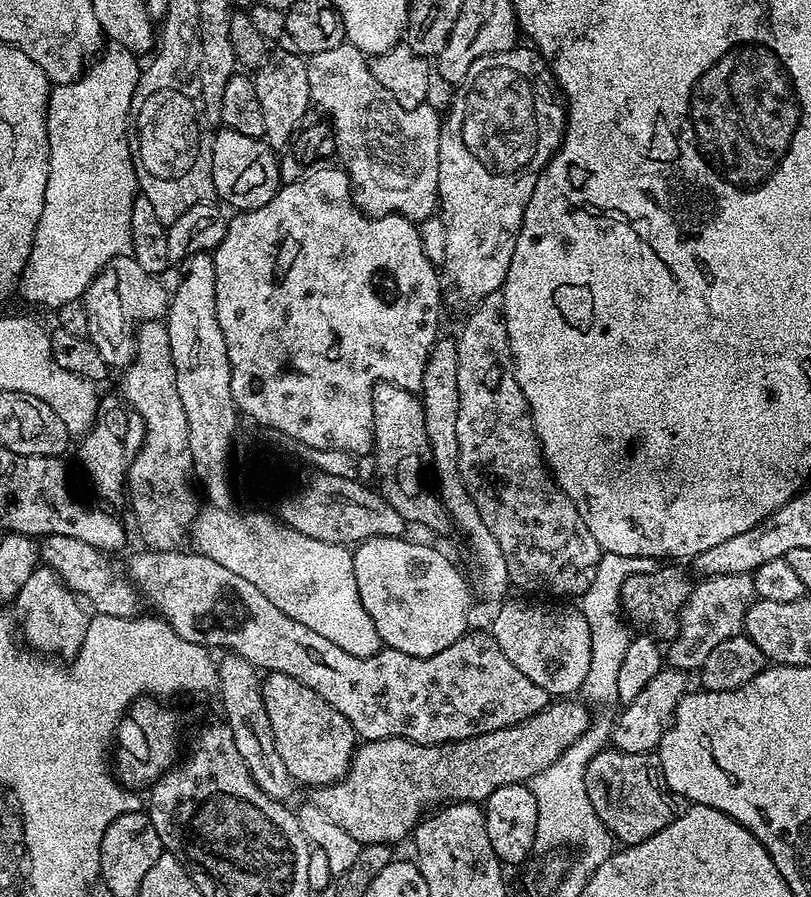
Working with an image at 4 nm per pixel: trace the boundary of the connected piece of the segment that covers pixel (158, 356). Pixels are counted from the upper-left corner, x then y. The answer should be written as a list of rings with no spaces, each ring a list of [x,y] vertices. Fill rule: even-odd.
[[[148,320],[135,329],[135,355],[131,363],[123,369],[124,396],[127,407],[136,412],[144,423],[144,436],[140,449],[131,457],[128,465],[126,495],[132,499],[132,512],[136,515],[136,524],[144,536],[180,536],[184,524],[191,525],[198,515],[198,503],[192,488],[188,485],[188,476],[193,475],[188,441],[188,423],[182,398],[178,398],[174,358],[170,350],[170,334],[167,323]]]

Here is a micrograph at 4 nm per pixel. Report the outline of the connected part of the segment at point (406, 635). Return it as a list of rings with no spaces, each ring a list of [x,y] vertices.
[[[375,536],[372,540],[363,541],[363,543],[355,549],[352,561],[354,562],[360,597],[368,613],[374,618],[374,624],[380,634],[381,641],[383,641],[387,647],[393,648],[394,650],[402,650],[402,654],[429,656],[430,654],[438,654],[438,650],[446,650],[446,646],[450,646],[459,636],[463,636],[465,632],[469,631],[468,592],[470,596],[470,584],[466,576],[463,576],[438,549],[431,548],[428,544],[415,544],[414,541],[408,539],[409,538],[401,538],[398,536]]]

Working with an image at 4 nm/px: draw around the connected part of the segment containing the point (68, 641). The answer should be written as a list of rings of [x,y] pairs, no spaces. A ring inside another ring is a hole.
[[[38,566],[32,571],[30,578],[26,578],[26,583],[22,585],[22,590],[18,590],[14,608],[20,611],[20,628],[24,631],[24,640],[29,644],[29,649],[37,648],[32,650],[37,653],[45,652],[40,653],[45,657],[74,658],[79,654],[86,638],[90,616],[76,593],[68,589],[67,584],[53,568]]]

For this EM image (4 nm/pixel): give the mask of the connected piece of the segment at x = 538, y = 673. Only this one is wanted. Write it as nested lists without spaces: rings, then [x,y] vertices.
[[[513,598],[503,601],[497,608],[499,608],[492,625],[490,625],[490,631],[494,636],[495,640],[498,642],[498,646],[501,647],[502,652],[506,654],[506,658],[510,659],[510,662],[514,666],[518,667],[518,670],[522,671],[522,674],[525,674],[526,677],[530,678],[535,685],[542,687],[546,690],[550,696],[555,696],[562,698],[565,696],[573,695],[579,691],[579,688],[582,682],[585,681],[586,673],[589,670],[590,666],[590,630],[589,623],[586,622],[586,618],[581,614],[580,610],[577,607],[570,606],[560,606],[558,602],[544,602],[548,604],[540,604],[538,602],[526,602],[524,600],[512,600]]]

